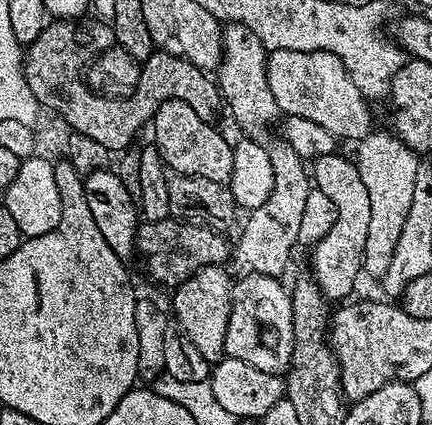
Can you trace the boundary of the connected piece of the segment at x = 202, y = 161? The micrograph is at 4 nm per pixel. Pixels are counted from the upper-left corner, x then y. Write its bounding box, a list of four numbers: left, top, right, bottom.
[150,101,234,185]

